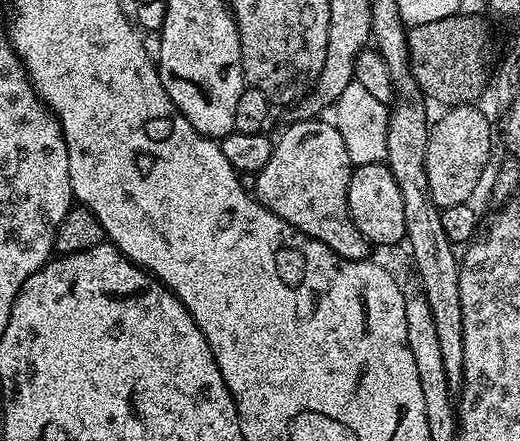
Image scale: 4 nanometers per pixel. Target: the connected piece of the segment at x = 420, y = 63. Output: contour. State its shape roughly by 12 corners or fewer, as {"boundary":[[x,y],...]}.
{"boundary":[[448,17],[408,30],[415,83],[441,107],[487,89],[489,29]]}

